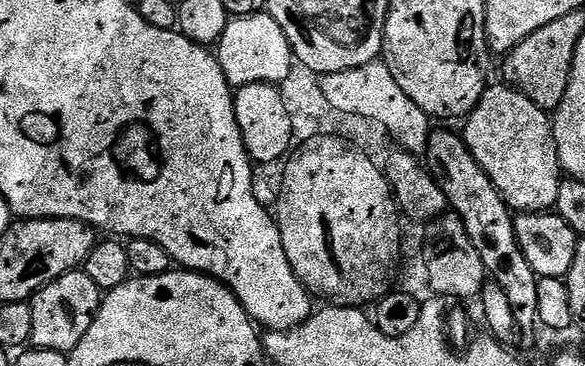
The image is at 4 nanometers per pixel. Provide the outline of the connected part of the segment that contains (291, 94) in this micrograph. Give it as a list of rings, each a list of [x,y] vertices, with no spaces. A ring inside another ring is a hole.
[[[295,64],[292,72],[288,72],[288,80],[284,80],[280,84],[284,104],[288,108],[288,116],[292,116],[292,132],[295,143],[301,144],[306,139],[316,136],[339,136],[341,132],[346,141],[358,142],[355,147],[358,150],[374,150],[374,154],[378,154],[378,158],[382,158],[382,154],[391,154],[392,140],[385,128],[380,123],[371,122],[364,116],[345,115],[338,109],[332,108],[332,103],[320,89],[319,77],[316,72],[312,72],[312,68]],[[344,124],[343,130],[340,130],[338,126]]]

